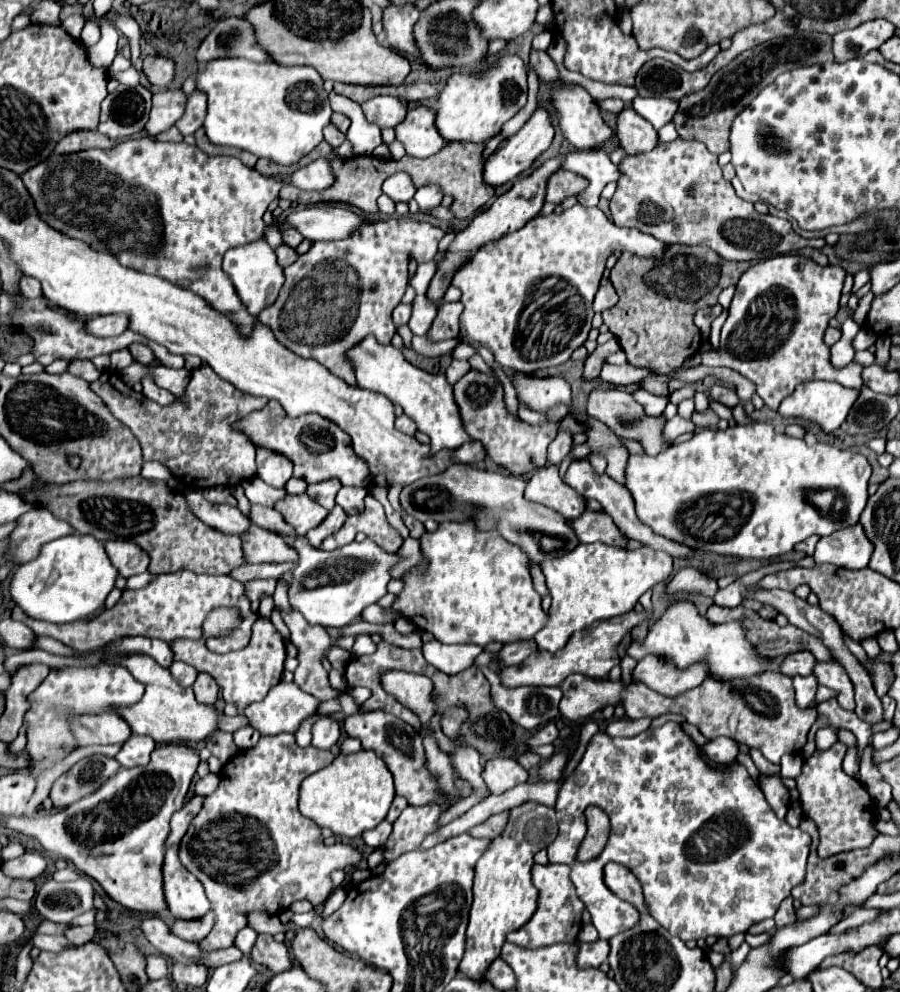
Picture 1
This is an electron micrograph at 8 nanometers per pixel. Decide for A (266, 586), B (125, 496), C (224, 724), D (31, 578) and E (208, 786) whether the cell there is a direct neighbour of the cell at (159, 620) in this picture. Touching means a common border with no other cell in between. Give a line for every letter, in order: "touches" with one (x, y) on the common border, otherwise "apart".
A: touches (249, 599)
B: touches (192, 572)
C: apart
D: touches (55, 622)
E: apart

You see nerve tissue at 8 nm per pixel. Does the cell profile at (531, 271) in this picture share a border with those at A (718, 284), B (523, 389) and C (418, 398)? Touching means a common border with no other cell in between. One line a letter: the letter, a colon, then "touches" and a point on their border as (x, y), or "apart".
A: touches (644, 256)
B: touches (527, 373)
C: apart

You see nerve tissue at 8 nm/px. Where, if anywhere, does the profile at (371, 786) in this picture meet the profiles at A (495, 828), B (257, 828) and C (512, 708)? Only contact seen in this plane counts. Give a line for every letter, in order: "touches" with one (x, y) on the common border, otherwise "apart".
A: apart
B: touches (299, 794)
C: apart

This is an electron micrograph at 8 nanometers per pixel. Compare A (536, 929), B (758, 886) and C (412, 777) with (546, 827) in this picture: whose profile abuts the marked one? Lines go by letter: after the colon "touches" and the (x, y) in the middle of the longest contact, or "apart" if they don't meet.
A: touches (536, 907)
B: touches (557, 827)
C: apart

